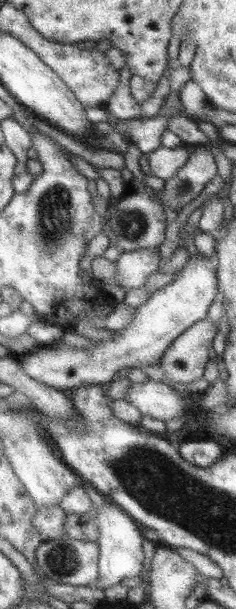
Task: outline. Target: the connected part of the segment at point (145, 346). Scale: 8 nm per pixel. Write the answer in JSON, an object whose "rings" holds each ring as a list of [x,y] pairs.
{"rings":[[[197,255],[175,272],[172,281],[152,291],[144,304],[137,306],[126,327],[114,331],[110,340],[95,341],[95,346],[74,349],[62,344],[44,345],[29,354],[18,357],[22,372],[56,391],[74,390],[77,387],[110,383],[121,369],[155,366],[174,338],[190,324],[206,317],[212,300],[219,297],[213,261]]]}

